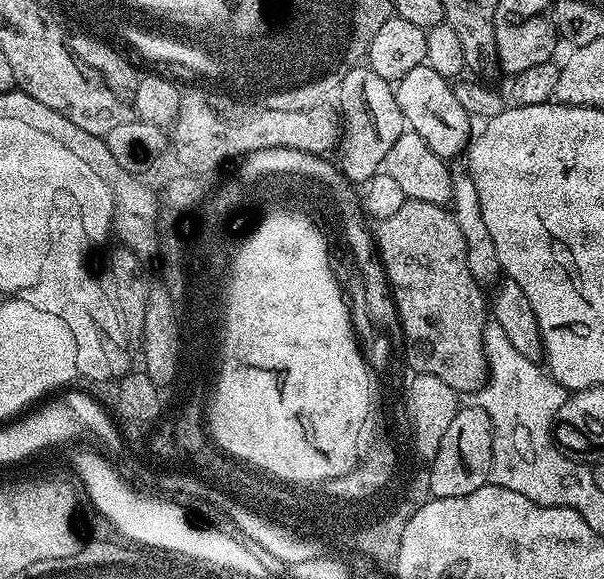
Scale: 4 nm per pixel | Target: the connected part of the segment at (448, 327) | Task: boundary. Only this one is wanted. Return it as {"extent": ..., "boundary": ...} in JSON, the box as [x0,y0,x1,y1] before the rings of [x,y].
{"extent":[376,198,488,392],"boundary":[[[416,198],[409,199],[404,204],[400,204],[400,209],[393,216],[388,216],[388,220],[377,223],[376,253],[380,259],[381,269],[384,271],[385,281],[387,283],[390,281],[390,290],[394,293],[394,306],[398,309],[398,322],[402,325],[400,337],[405,342],[405,365],[410,365],[411,371],[420,374],[440,376],[440,380],[444,380],[444,384],[448,384],[453,390],[459,392],[465,392],[465,390],[477,391],[488,377],[488,365],[484,352],[484,328],[488,321],[488,298],[482,295],[483,287],[472,276],[472,272],[468,270],[468,252],[464,244],[464,232],[460,232],[460,224],[456,224],[453,213],[445,205],[436,202]]]}

